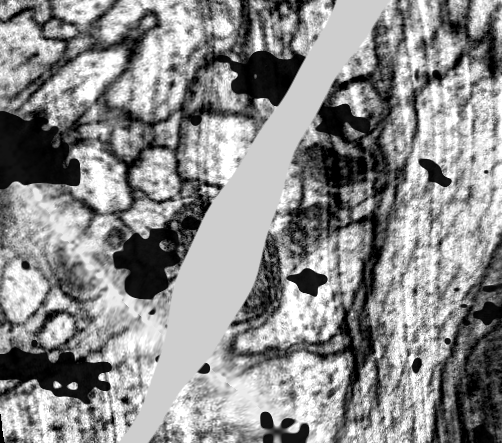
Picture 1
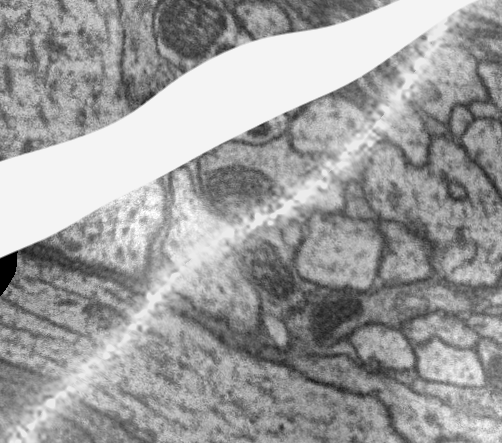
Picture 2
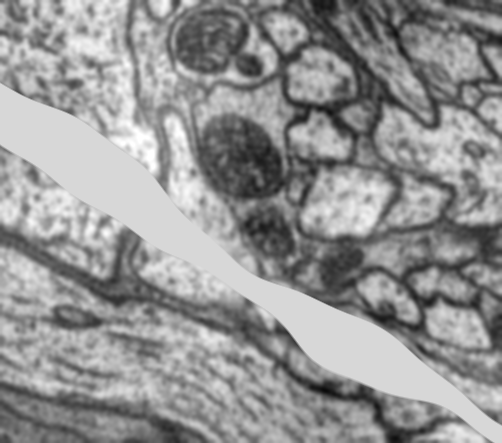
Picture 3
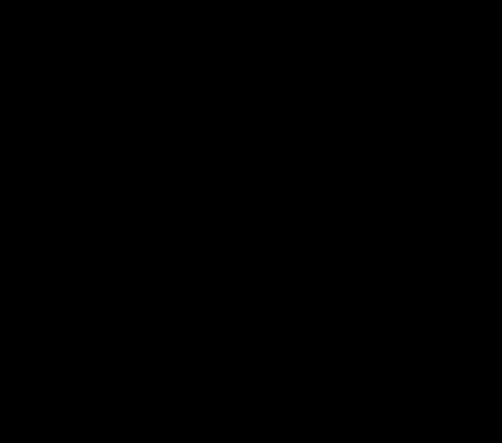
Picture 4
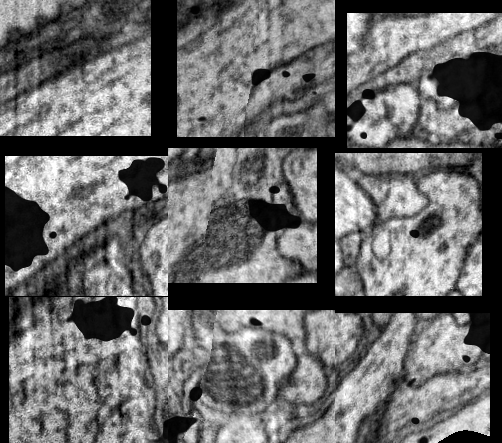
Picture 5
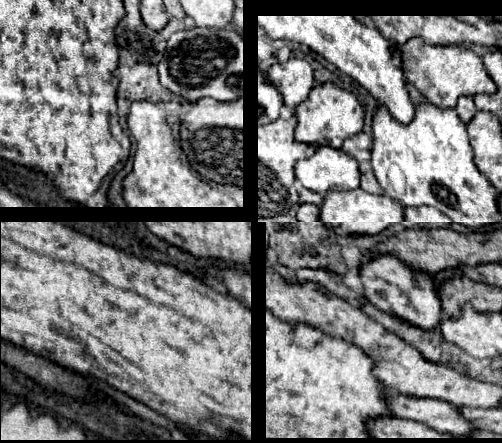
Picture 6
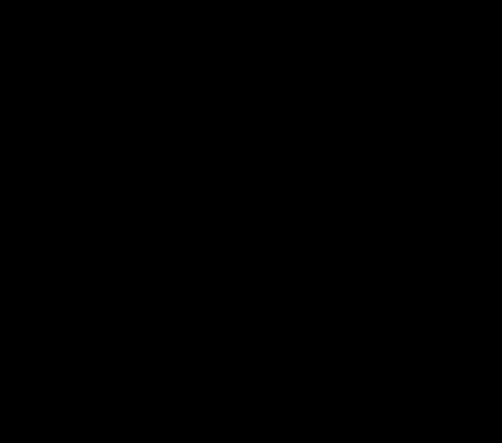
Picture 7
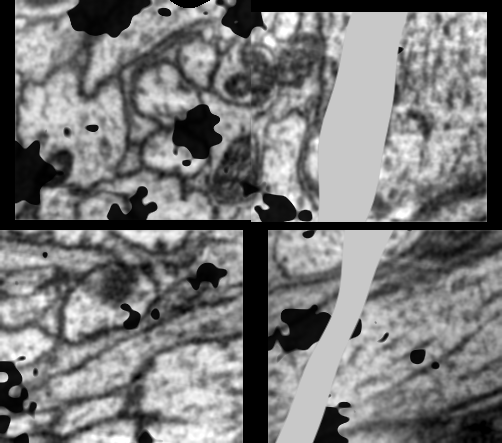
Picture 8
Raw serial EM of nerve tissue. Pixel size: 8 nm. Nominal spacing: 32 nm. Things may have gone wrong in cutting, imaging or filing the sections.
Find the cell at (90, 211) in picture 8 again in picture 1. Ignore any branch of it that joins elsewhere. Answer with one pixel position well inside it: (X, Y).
(225, 84)

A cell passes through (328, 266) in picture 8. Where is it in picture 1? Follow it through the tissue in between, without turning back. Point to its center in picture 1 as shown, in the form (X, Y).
(314, 304)

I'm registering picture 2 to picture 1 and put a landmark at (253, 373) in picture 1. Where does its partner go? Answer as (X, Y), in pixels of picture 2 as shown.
(156, 186)

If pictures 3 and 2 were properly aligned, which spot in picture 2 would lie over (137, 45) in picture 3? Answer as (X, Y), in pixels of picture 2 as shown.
(124, 15)

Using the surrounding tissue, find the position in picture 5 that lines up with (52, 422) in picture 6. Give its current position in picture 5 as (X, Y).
(7, 40)

